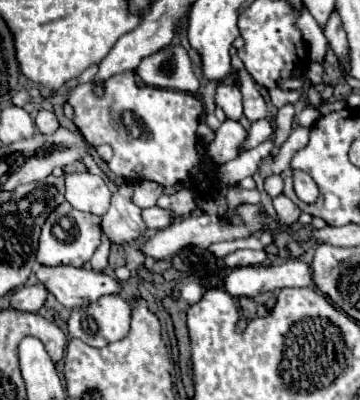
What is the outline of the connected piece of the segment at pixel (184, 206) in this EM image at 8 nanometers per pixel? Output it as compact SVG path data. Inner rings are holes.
M180 188L176 194L172 194L172 196L160 196L158 198L158 206L162 206L162 208L170 208L170 210L174 210L176 212L176 216L178 218L186 218L186 216L190 216L194 210L196 210L196 194L192 192L192 188Z

